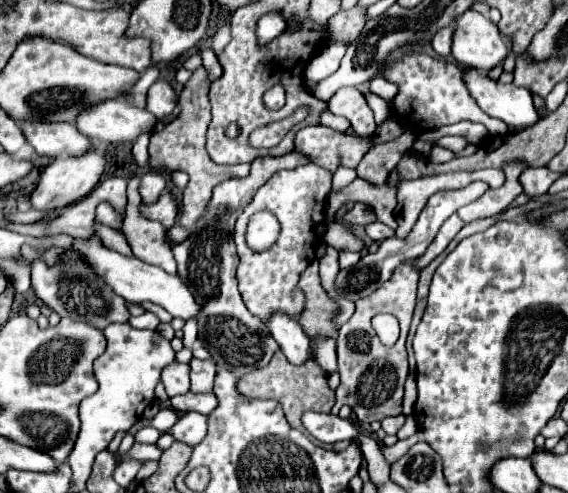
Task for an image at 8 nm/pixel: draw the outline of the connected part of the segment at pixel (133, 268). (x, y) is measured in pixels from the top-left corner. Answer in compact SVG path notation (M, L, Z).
M98 238L74 240L72 248L82 252L86 256L86 260L90 260L90 264L96 264L94 268L98 268L98 272L102 272L102 276L106 276L106 284L110 284L114 288L114 292L118 292L118 296L126 298L132 304L154 302L154 304L160 304L164 310L168 310L174 318L182 318L182 320L196 318L202 310L202 306L194 300L192 292L180 280L178 274L168 274L160 266L146 264L146 262L138 260L136 256L122 256L122 254L102 246L102 242Z

